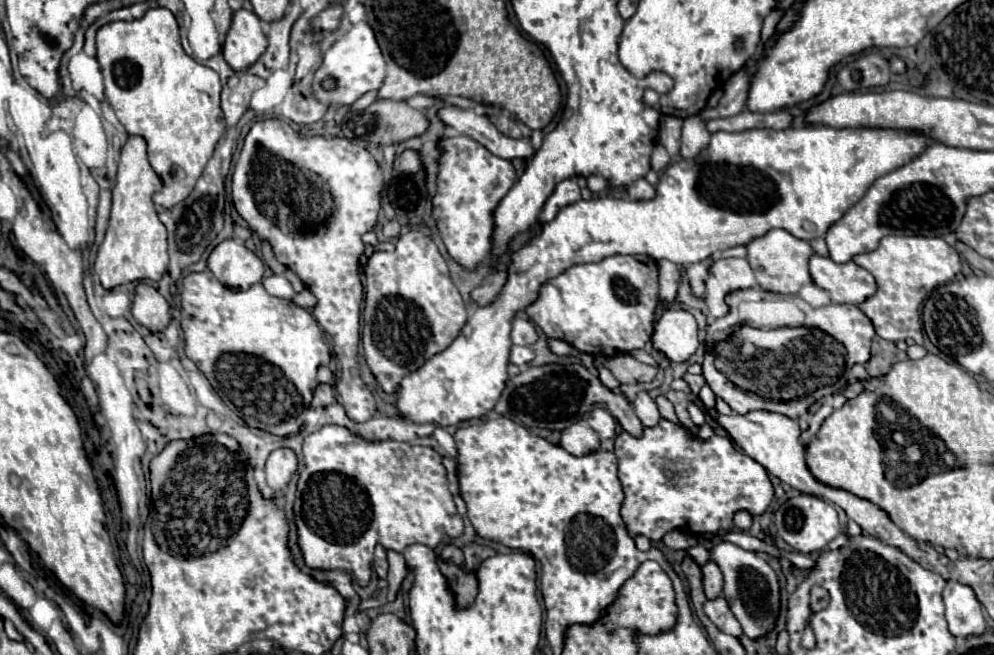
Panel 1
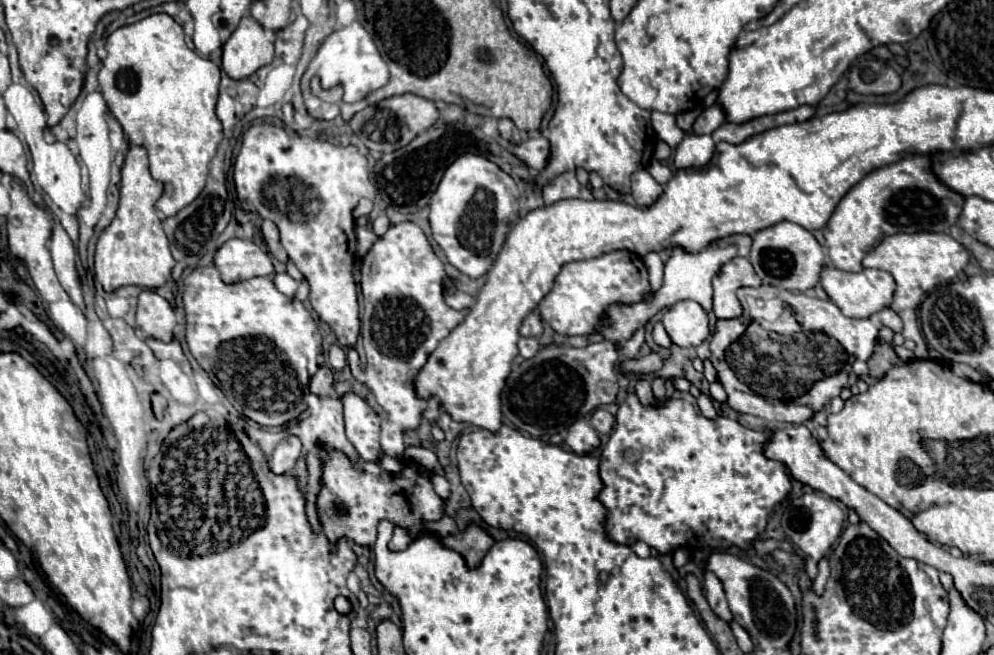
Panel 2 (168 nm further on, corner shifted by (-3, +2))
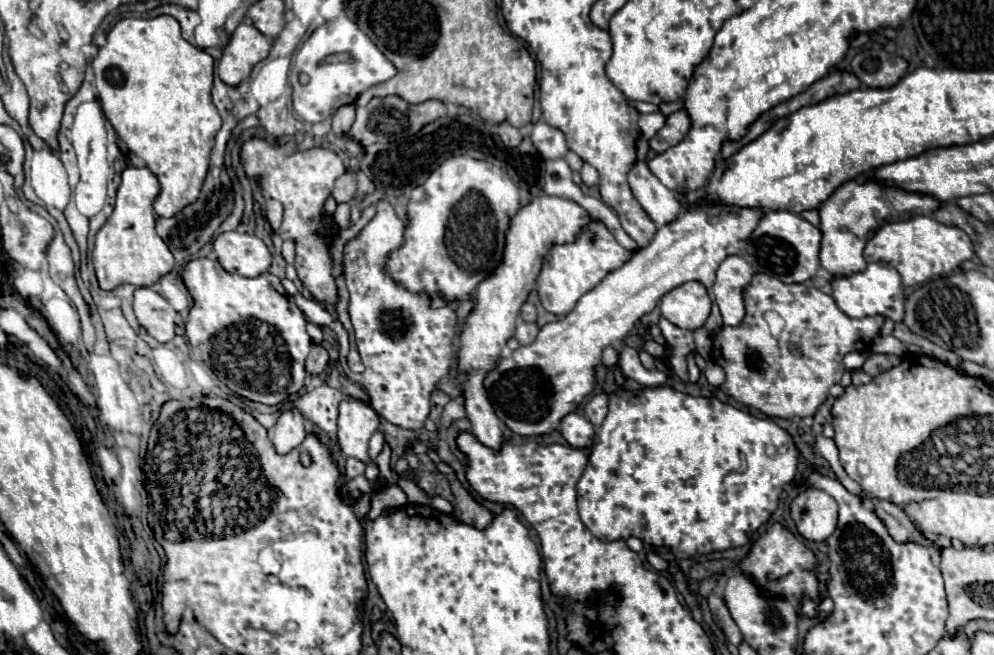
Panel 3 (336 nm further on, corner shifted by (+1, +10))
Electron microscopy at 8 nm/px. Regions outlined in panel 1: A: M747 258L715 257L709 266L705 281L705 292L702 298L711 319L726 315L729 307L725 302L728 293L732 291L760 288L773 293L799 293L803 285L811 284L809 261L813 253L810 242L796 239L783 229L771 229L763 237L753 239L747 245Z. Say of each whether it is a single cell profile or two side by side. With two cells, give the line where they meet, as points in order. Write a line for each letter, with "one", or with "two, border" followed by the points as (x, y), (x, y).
A: two, border (746, 258), (752, 272), (758, 286)

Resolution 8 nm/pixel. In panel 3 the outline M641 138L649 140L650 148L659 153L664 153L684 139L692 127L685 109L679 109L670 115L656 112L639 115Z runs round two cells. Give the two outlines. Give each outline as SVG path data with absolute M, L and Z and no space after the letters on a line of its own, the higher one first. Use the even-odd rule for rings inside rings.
M679 109L674 113L667 115L664 127L656 132L649 140L650 148L659 153L664 153L670 147L674 147L684 139L692 127L692 121L689 119L685 109Z
M659 112L640 114L638 123L641 131L641 138L647 140L652 139L652 136L656 135L656 132L664 127L665 120L667 120L667 115L663 115Z

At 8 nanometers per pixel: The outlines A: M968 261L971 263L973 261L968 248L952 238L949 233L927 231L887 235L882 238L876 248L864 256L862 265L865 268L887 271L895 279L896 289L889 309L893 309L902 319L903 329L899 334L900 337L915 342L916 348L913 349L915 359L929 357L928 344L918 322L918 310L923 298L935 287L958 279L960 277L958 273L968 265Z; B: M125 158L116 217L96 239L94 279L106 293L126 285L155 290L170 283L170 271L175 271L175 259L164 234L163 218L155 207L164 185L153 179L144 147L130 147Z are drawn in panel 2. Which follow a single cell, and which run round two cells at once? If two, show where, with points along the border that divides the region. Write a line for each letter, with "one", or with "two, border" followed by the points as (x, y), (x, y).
A: one
B: one

